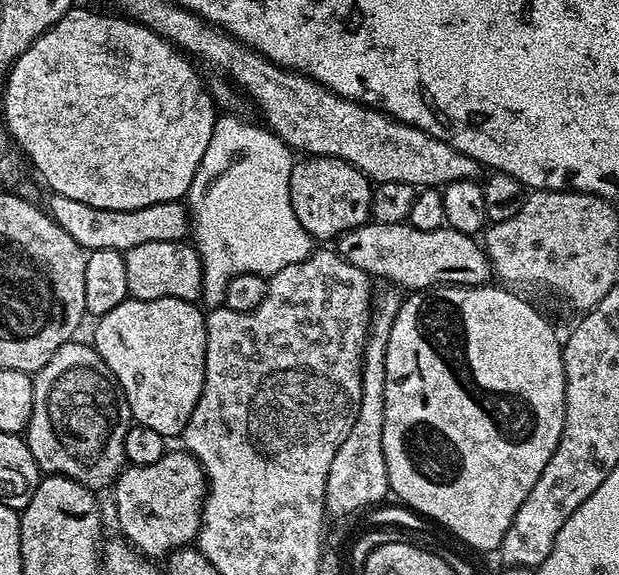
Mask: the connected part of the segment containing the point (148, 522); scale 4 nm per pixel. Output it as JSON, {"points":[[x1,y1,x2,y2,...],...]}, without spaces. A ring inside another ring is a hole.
{"points":[[168,450,150,466,125,467,114,481,116,520,124,531,123,539,149,558,167,557,191,545,200,535,200,515,204,512,204,506,198,506,196,500,200,484,194,484,190,476,186,478,180,462,180,450]]}

